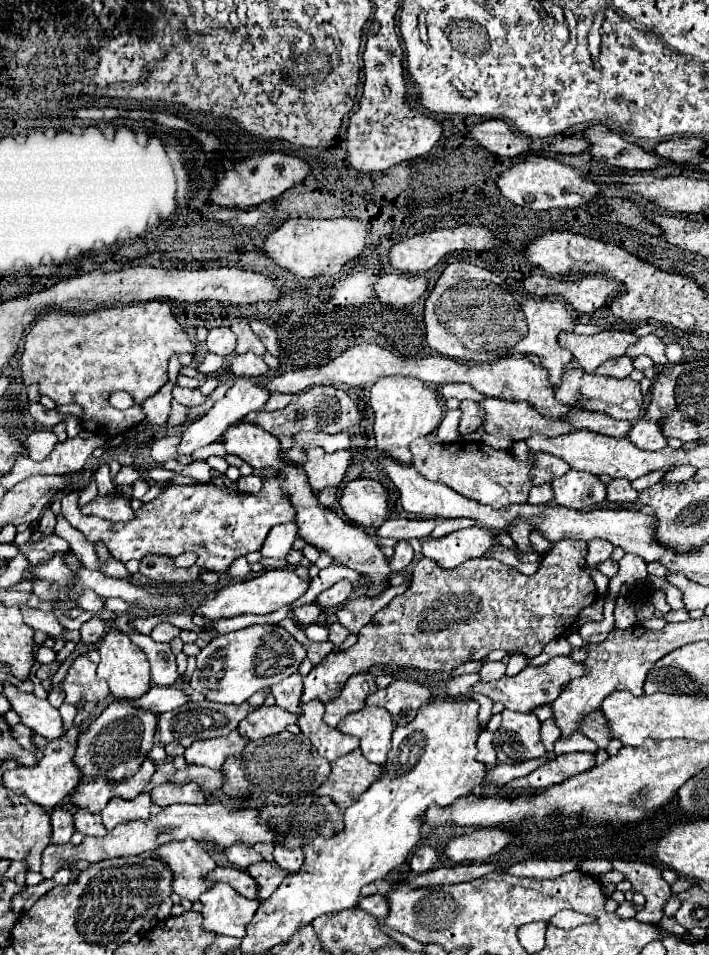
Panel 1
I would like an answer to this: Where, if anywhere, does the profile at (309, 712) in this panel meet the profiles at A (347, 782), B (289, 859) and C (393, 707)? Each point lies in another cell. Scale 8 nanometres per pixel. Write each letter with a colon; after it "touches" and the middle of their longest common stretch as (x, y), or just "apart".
A: touches (345, 754)
B: apart
C: apart

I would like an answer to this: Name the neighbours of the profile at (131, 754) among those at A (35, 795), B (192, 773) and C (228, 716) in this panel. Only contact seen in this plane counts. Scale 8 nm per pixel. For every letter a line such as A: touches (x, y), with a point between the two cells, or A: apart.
A: touches (74, 755)
B: apart
C: touches (157, 728)

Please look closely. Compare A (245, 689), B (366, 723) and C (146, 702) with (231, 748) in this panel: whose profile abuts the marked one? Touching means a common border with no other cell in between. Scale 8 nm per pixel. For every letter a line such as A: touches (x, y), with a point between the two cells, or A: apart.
A: apart
B: apart
C: apart

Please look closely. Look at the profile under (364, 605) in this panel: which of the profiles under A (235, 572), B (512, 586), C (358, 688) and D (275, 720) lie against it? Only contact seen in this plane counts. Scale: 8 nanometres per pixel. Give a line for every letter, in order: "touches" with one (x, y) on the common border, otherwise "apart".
A: apart
B: touches (385, 606)
C: apart
D: apart

